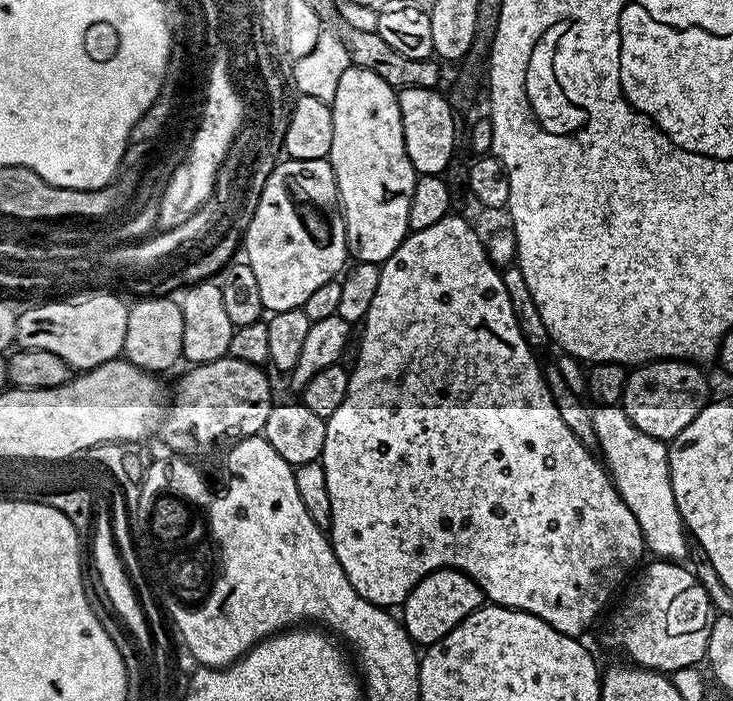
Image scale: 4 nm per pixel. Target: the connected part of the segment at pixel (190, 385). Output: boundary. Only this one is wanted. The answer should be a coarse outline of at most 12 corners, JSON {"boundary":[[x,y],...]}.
{"boundary":[[226,355],[176,384],[169,453],[196,458],[263,433],[261,365]]}

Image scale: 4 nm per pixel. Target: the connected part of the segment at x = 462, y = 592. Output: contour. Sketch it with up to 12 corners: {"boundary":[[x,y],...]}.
{"boundary":[[432,572],[402,605],[413,644],[450,634],[485,600],[463,572]]}

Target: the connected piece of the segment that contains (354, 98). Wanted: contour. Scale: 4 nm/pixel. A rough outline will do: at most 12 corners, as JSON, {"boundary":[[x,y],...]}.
{"boundary":[[349,66],[327,159],[348,254],[381,265],[418,175],[397,89]]}

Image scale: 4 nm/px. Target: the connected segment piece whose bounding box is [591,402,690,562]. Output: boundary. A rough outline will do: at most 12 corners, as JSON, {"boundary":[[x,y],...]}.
{"boundary":[[623,407],[591,413],[603,463],[647,551],[683,561],[668,444]]}

